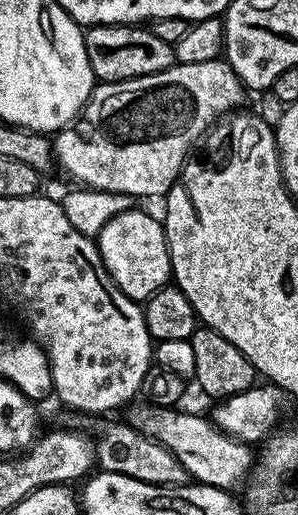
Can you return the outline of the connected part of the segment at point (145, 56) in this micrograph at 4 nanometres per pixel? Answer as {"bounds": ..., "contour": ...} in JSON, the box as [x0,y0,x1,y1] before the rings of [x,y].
{"bounds":[83,25,176,81],"contour":[[[93,25],[84,32],[83,42],[89,55],[89,67],[104,81],[128,81],[141,75],[153,75],[176,64],[175,50],[165,39],[157,39],[150,28],[134,25]]]}

